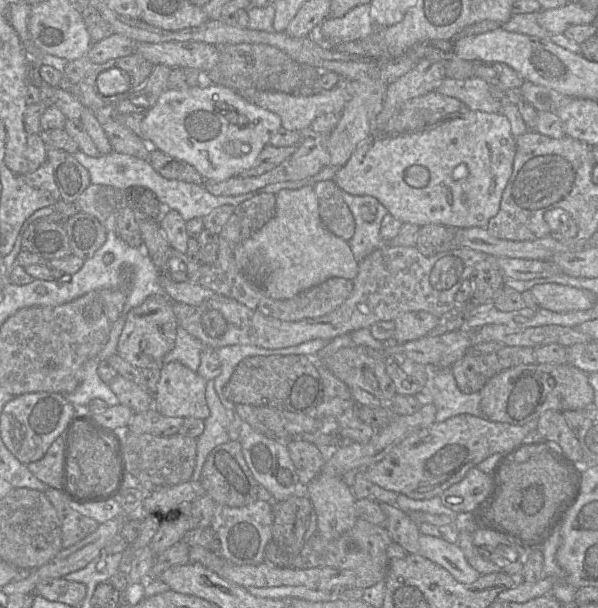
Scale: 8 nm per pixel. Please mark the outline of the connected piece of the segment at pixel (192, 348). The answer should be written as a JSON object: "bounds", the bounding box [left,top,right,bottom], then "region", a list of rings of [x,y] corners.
{"bounds":[163,326,205,371],"region":[[[177,326],[177,335],[174,348],[165,355],[163,364],[177,361],[196,371],[200,365],[200,356],[205,344],[189,334],[181,326]]]}

